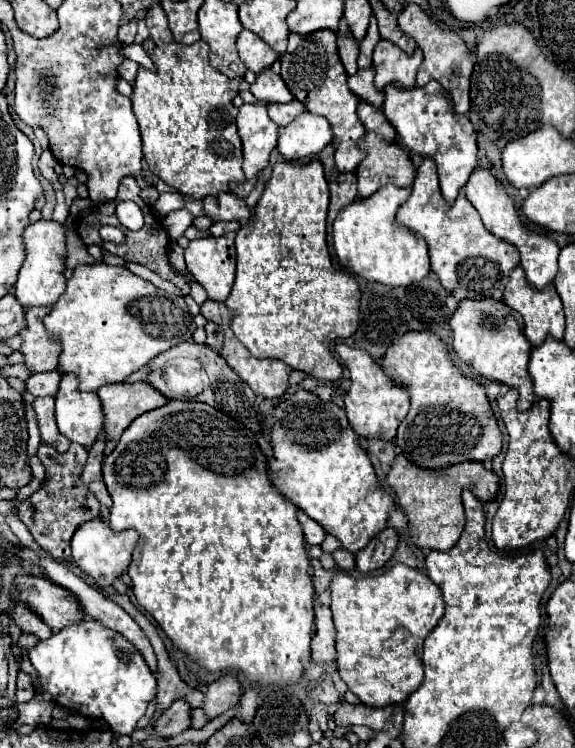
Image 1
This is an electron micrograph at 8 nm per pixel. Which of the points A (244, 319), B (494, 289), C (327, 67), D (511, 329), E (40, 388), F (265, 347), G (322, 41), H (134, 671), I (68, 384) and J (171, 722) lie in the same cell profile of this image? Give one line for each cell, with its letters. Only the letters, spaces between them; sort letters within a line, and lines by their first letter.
A F
B
C G
D
E
H
I
J

